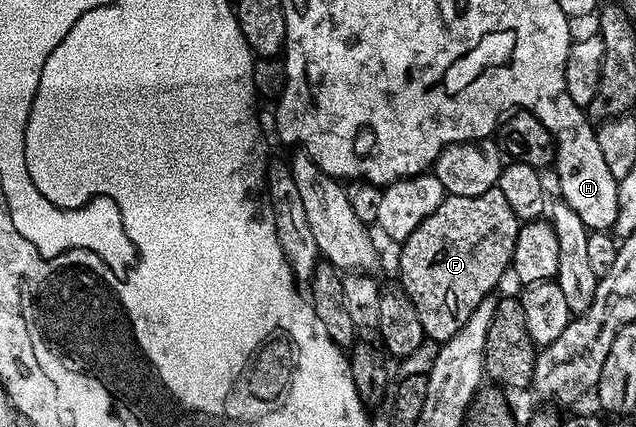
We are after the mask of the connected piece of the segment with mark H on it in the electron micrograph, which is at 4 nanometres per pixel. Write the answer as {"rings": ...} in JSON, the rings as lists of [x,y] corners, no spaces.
{"rings":[[[585,114],[577,123],[565,119],[553,131],[555,144],[555,162],[553,171],[557,173],[560,198],[578,213],[586,228],[592,231],[610,230],[619,211],[618,180],[613,178],[611,169],[604,163],[600,150],[596,128]]]}

